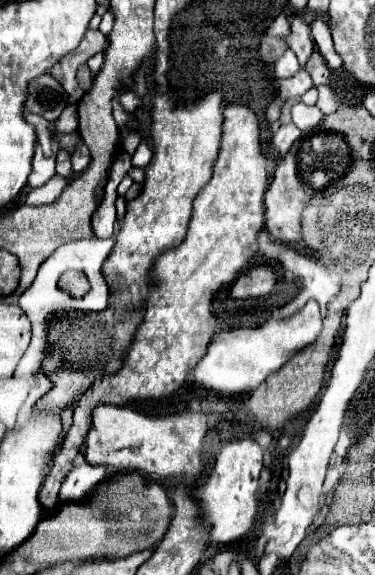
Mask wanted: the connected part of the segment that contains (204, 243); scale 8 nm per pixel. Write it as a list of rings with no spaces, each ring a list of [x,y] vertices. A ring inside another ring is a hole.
[[[233,104],[225,108],[221,152],[215,162],[211,182],[193,202],[193,216],[187,236],[177,248],[169,248],[159,256],[159,260],[153,262],[149,272],[153,290],[147,296],[145,318],[133,334],[123,366],[115,374],[95,380],[91,388],[75,402],[73,426],[61,448],[55,452],[53,466],[41,486],[41,506],[57,506],[57,492],[73,466],[73,458],[85,442],[95,406],[123,406],[129,400],[167,398],[181,388],[187,374],[205,354],[217,326],[213,298],[219,290],[229,288],[243,270],[247,270],[257,252],[257,234],[265,224],[263,196],[269,186],[269,174],[259,132],[259,118],[249,106]],[[227,122],[233,122],[231,130],[227,130]]]

